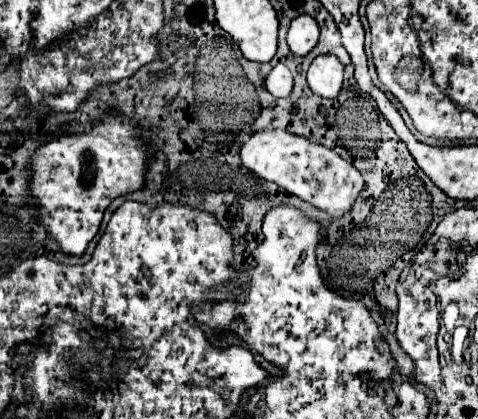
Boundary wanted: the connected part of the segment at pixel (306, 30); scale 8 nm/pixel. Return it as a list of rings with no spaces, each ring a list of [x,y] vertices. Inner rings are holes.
[[[302,14],[290,22],[288,28],[288,46],[296,56],[306,56],[318,44],[318,22]]]

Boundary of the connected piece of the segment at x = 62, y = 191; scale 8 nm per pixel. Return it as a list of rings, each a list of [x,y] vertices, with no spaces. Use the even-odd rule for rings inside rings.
[[[106,116],[98,126],[88,134],[70,134],[60,136],[58,140],[48,142],[46,146],[38,148],[38,152],[32,158],[32,172],[34,178],[30,182],[30,194],[34,196],[32,202],[40,208],[40,222],[46,226],[46,230],[60,242],[60,250],[66,254],[82,256],[88,242],[98,232],[98,226],[102,222],[102,214],[110,200],[116,196],[140,190],[144,186],[144,162],[148,156],[148,150],[142,148],[140,134],[134,132],[136,124],[124,116]]]

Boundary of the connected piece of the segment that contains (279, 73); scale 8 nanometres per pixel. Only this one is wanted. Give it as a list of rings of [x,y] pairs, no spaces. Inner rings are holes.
[[[276,64],[272,68],[272,72],[266,76],[266,88],[276,98],[290,96],[292,94],[292,86],[294,86],[292,72],[284,64]]]

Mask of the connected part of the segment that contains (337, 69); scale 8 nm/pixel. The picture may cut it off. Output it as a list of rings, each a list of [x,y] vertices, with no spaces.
[[[320,54],[308,68],[308,86],[322,98],[336,98],[342,88],[344,66],[332,54]]]

